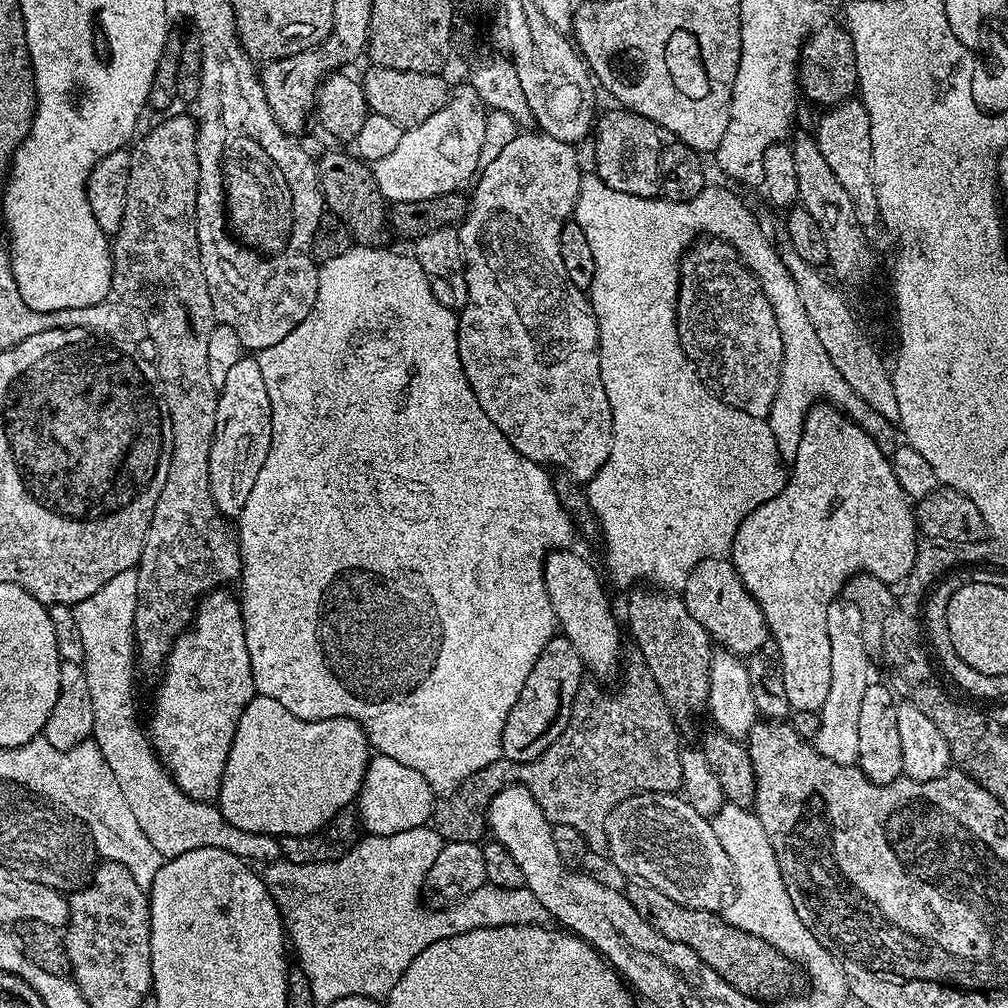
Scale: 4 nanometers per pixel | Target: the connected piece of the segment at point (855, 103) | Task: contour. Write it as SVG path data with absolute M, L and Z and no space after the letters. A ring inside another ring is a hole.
M859 99L845 100L843 104L829 107L828 112L814 129L818 146L822 150L822 158L826 158L830 170L834 170L834 178L846 186L846 194L856 207L856 222L871 226L880 220L880 207L874 190L874 174L872 173L872 143L870 142L870 114L864 109Z

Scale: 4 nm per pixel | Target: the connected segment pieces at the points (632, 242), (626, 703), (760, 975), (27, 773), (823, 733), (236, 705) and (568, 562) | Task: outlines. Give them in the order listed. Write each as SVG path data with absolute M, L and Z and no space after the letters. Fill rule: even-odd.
M584 174L580 178L580 189L578 190L578 198L576 199L576 207L574 209L574 219L578 222L578 226L582 226L582 230L586 233L586 238L590 241L590 250L594 254L594 282L592 283L590 289L590 299L592 301L592 312L596 315L596 321L598 322L598 334L599 334L599 370L602 374L603 388L606 390L607 400L610 402L611 416L612 416L612 445L610 446L610 458L606 458L606 462L602 466L602 470L598 470L598 474L594 474L594 478L590 481L587 481L586 484L586 499L588 502L588 510L592 513L595 523L600 524L600 532L604 535L604 560L608 563L608 572L612 575L612 580L616 584L628 584L627 586L636 586L643 582L648 586L655 586L660 590L667 590L673 594L679 593L686 586L686 578L690 578L690 570L694 570L694 566L698 566L698 562L702 562L706 558L714 558L715 556L727 557L732 551L732 543L734 542L734 534L738 530L740 523L745 520L746 517L750 515L752 511L755 510L758 506L762 506L762 502L770 502L770 498L774 498L779 494L782 489L787 484L788 472L786 465L791 466L796 461L796 455L798 454L798 442L802 442L802 434L804 433L804 420L808 417L808 411L812 409L813 406L819 405L823 402L825 405L831 406L844 413L849 420L853 420L855 424L860 427L862 430L866 430L866 434L870 434L874 439L876 439L876 445L882 449L885 454L891 453L894 447L894 441L892 441L892 428L893 425L886 418L882 418L876 411L873 410L869 404L862 398L858 398L858 394L854 394L854 390L850 390L850 382L846 382L846 378L842 378L842 374L838 372L838 366L834 365L834 362L830 359L830 354L827 353L825 346L822 344L812 325L809 316L807 315L806 306L802 301L802 296L798 291L798 286L794 283L793 275L790 274L788 268L784 264L784 256L781 253L776 253L776 248L774 245L768 241L768 236L764 233L764 228L762 225L756 221L756 216L731 192L728 188L712 188L712 186L705 186L704 189L695 196L693 200L683 201L683 200L666 200L663 198L642 198L641 196L635 196L634 194L622 194L622 190L610 190L610 186L606 186L606 182L602 182L594 174ZM701 234L707 234L709 237L723 240L724 242L732 245L736 251L739 252L739 259L743 261L749 271L753 273L756 277L759 277L760 286L766 294L766 298L769 299L770 306L773 307L773 312L777 316L778 326L781 328L782 336L782 366L781 366L781 381L778 382L778 392L774 397L773 405L770 407L770 412L767 416L767 419L762 419L760 417L751 417L750 414L734 408L734 406L727 405L726 402L722 401L701 381L696 369L694 369L689 361L687 355L682 349L681 342L679 340L679 330L676 325L676 303L679 298L680 290L680 279L681 279L681 260L683 260L685 253L692 248L694 241Z
M633 658L633 660L629 662L628 669L624 672L624 685L622 685L617 692L603 692L595 682L597 683L595 679L588 678L581 684L578 694L574 694L574 702L570 710L570 722L566 726L566 730L562 730L560 737L556 739L537 760L531 760L529 764L514 764L510 760L501 758L490 766L482 766L482 770L470 774L470 778L466 778L462 781L453 792L441 795L439 799L435 801L430 824L431 827L435 828L444 842L453 840L454 842L477 843L477 841L481 839L479 836L482 835L483 832L485 835L486 832L486 817L488 815L490 802L503 788L509 788L512 784L521 784L523 788L530 790L530 794L534 794L534 802L538 802L538 806L542 806L542 814L546 814L548 820L551 820L553 824L574 826L574 830L578 830L586 838L589 853L603 853L608 847L608 833L606 831L608 815L622 802L626 802L631 796L640 796L643 792L670 792L676 794L681 791L682 762L680 761L680 754L682 751L682 743L680 744L679 738L676 737L676 727L678 727L678 724L672 715L672 711L668 708L668 703L662 694L662 690L658 690L658 682L654 682L654 674L650 674L650 670L644 665L644 661L639 658Z
M632 882L626 888L626 895L638 914L642 914L642 918L646 918L646 922L650 922L658 934L670 938L670 942L682 942L682 946L690 946L690 950L694 950L694 954L698 954L706 966L726 978L734 990L757 998L769 998L768 996L776 996L787 990L789 957L783 956L762 938L729 924L723 915L682 906L649 884Z
M92 738L65 752L52 746L46 739L31 740L28 752L24 752L24 760L20 760L20 756L12 756L12 772L28 780L29 793L51 802L57 809L77 816L88 827L92 844L104 855L105 861L121 864L126 870L130 870L130 878L134 878L140 888L151 889L162 857L138 826L109 763ZM20 764L28 764L28 768L20 772Z
M837 598L828 607L826 630L830 634L830 694L820 707L818 738L814 741L817 752L839 764L856 764L858 761L858 714L862 698L870 683L868 660L870 654L862 642L858 610L847 599Z
M221 597L210 607L204 608L198 628L193 630L192 636L184 636L172 644L168 659L162 665L163 672L164 677L161 678L160 685L156 688L156 697L152 700L152 750L171 773L173 782L189 799L215 801L220 794L220 783L224 777L226 758L234 742L236 727L245 706L257 695L244 625L240 622L240 615L234 610L234 605Z
M552 550L549 551L548 555L544 558L544 581L546 582L546 590L548 591L548 597L550 598L550 602L552 603L552 609L556 612L556 622L559 628L559 631L572 643L572 649L576 651L578 654L578 658L580 661L584 663L585 669L589 673L595 674L597 677L600 676L608 676L611 674L612 671L616 668L616 655L620 652L620 628L622 632L622 624L616 621L616 616L612 613L612 604L608 601L608 592L606 589L600 585L600 576L598 573L592 569L592 564L588 560L583 560L582 557L579 556L576 552L560 552L564 550Z

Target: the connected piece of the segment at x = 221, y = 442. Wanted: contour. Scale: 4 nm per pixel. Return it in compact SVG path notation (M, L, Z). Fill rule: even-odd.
M241 358L226 373L226 382L218 390L216 398L216 425L214 438L210 446L210 490L216 500L218 510L225 518L239 517L242 506L246 506L246 498L250 498L250 489L258 479L258 470L262 470L262 462L266 462L266 454L272 441L272 407L270 394L266 390L266 381L262 379L262 370L255 358Z

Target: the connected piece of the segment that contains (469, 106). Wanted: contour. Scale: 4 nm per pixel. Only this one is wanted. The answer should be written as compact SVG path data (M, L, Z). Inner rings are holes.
M466 90L457 96L455 93L442 110L430 114L418 127L405 128L398 147L386 154L386 158L375 160L370 168L385 201L418 202L463 189L463 184L471 181L480 168L479 152L486 135L486 122L481 100L474 91Z

